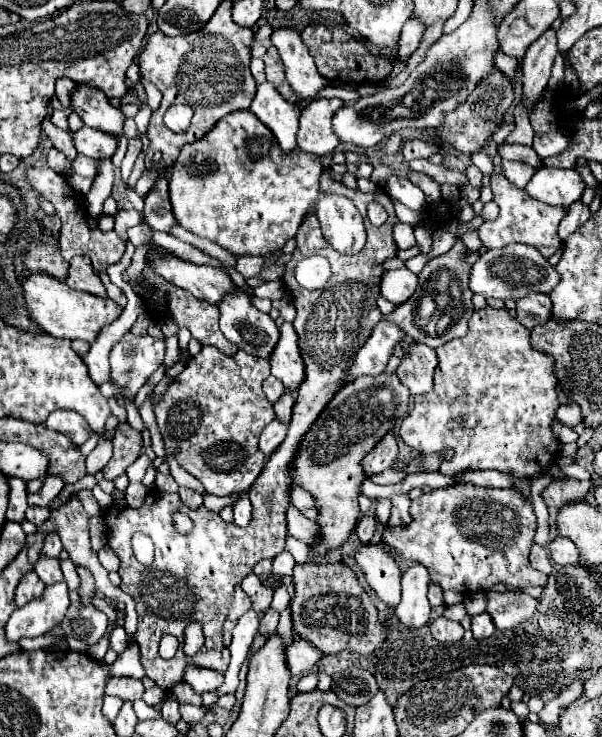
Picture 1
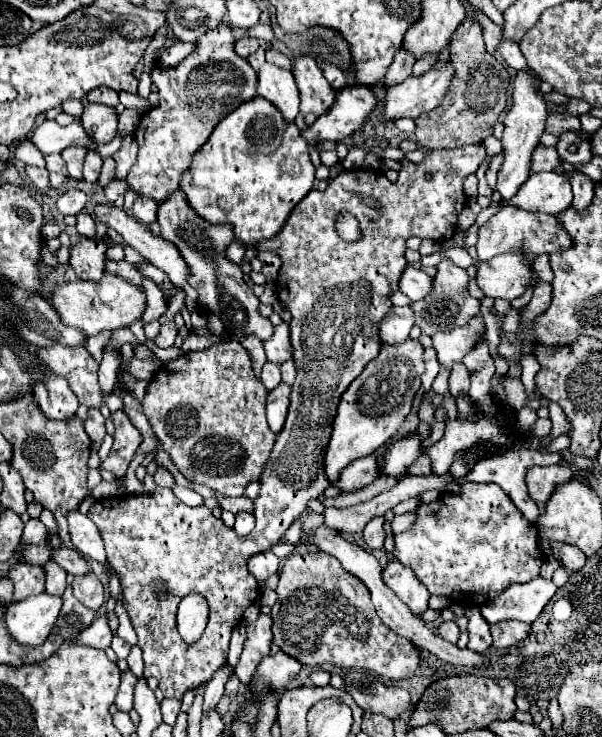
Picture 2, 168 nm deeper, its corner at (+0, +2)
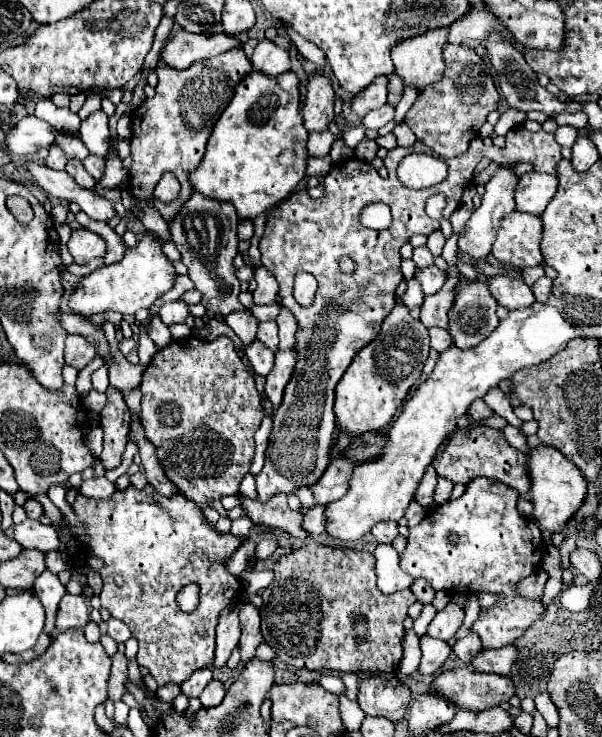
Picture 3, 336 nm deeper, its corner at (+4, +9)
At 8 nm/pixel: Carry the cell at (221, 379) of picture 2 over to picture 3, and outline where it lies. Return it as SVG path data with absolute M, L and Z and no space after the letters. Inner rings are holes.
M219 335L213 341L185 337L169 343L155 353L143 371L139 389L143 393L141 425L145 429L145 437L155 445L157 459L167 479L179 487L183 497L203 509L209 501L219 501L225 495L237 495L239 483L249 473L255 455L253 433L261 425L263 409L255 389L255 379L245 371L245 365L235 353L233 341L227 335Z

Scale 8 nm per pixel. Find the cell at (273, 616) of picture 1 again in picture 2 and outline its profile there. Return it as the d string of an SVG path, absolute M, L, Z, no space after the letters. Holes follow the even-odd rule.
M261 614L255 624L247 626L247 640L243 646L243 654L239 658L235 674L241 680L239 696L247 690L255 668L259 666L259 660L263 660L269 654L273 642L273 620L267 614Z

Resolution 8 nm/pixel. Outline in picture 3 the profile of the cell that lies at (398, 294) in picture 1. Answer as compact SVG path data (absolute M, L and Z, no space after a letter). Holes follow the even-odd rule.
M433 265L433 267L427 267L427 269L417 271L417 277L419 277L421 285L423 285L423 293L425 295L433 295L433 293L437 293L445 285L447 273Z

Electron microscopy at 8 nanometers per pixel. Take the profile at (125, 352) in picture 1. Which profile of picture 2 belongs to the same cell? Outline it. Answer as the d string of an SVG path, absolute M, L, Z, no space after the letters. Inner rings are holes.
M169 322L169 324L163 324L163 326L161 326L161 332L159 332L159 336L153 340L153 344L157 344L159 348L169 348L169 346L173 346L175 338L177 338L175 322Z

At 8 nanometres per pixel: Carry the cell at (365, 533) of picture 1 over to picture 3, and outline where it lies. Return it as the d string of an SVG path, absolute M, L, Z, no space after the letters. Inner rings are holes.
M381 521L379 525L375 525L375 529L371 529L371 533L375 535L377 543L393 543L393 539L399 535L399 525L395 521Z

